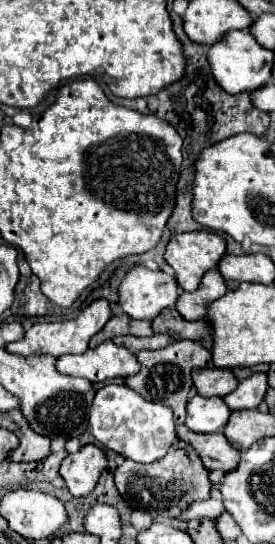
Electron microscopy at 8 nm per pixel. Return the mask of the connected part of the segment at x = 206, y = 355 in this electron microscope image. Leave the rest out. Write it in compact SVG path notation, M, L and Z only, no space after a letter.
M175 341L159 351L139 351L137 359L141 363L141 371L131 377L125 377L123 383L147 401L163 403L163 405L171 407L173 415L175 415L175 423L181 425L185 421L187 393L193 385L191 383L191 369L193 367L213 367L211 353L197 341Z

